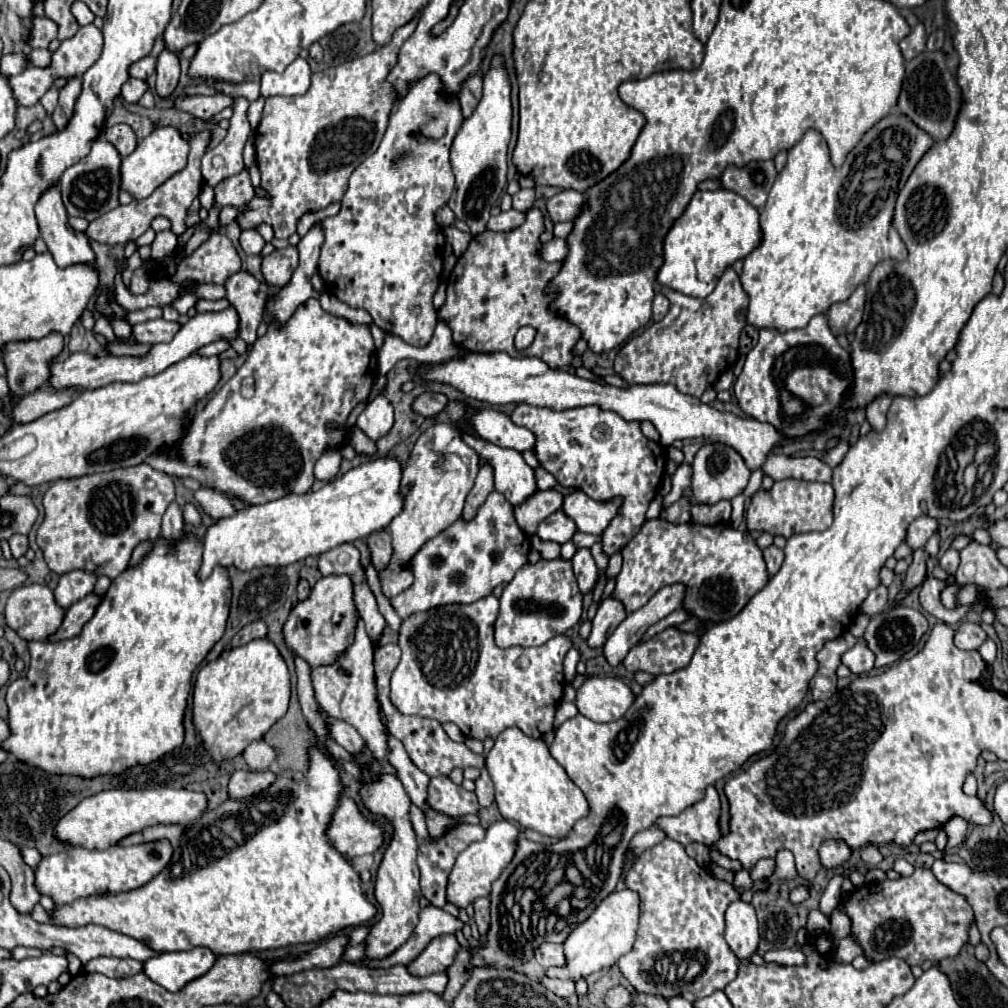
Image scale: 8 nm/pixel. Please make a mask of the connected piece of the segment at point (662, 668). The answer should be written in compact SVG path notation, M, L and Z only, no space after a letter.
M666 628L652 640L636 644L622 664L630 672L644 670L654 676L672 674L690 662L696 646L698 646L698 634Z

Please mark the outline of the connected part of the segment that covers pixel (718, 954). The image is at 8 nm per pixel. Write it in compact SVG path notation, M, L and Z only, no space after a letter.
M664 838L660 844L644 850L638 856L636 864L626 874L626 886L640 894L640 928L634 948L618 960L618 968L638 992L648 996L663 996L665 983L654 983L649 979L648 973L656 958L664 956L664 952L672 954L674 950L696 952L698 956L704 956L704 962L708 962L692 984L682 984L680 988L680 994L690 1002L722 990L736 978L740 960L732 954L730 946L724 940L724 912L732 900L740 898L732 884L710 876L686 854L680 842Z

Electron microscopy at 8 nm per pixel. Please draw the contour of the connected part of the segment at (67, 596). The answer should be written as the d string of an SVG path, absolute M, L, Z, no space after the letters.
M72 570L72 572L66 572L60 576L54 596L62 608L70 608L74 602L78 602L86 594L90 594L94 590L94 586L96 586L96 576L92 572Z

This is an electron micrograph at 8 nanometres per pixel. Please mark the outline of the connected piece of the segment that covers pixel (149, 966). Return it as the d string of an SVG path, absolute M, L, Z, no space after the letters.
M208 948L164 952L144 962L144 974L168 992L180 992L188 982L206 974L212 968L214 960L216 956Z

